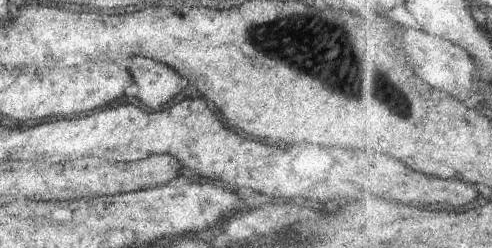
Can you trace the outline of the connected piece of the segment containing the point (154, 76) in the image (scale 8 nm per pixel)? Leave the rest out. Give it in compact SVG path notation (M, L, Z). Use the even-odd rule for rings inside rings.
M132 57L126 63L136 87L138 97L152 109L166 105L180 91L180 77L162 63L144 57Z

